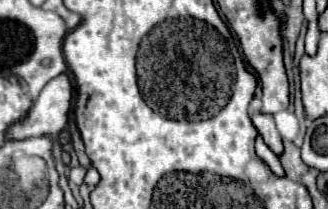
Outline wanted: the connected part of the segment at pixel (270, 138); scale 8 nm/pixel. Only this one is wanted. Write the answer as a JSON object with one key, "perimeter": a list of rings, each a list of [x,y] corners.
{"perimeter":[[[254,112],[252,114],[252,122],[256,126],[256,130],[260,132],[260,136],[264,138],[264,142],[280,156],[280,150],[282,150],[282,138],[274,126],[274,116],[272,114],[264,114],[264,112]]]}

